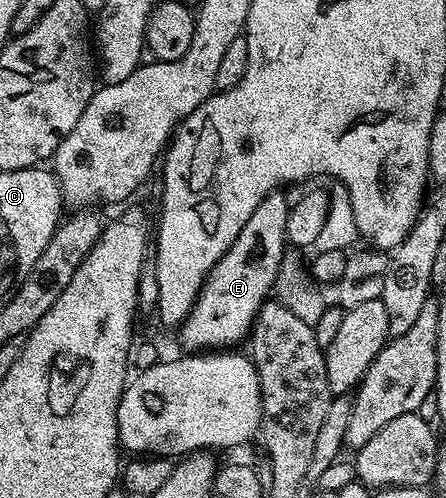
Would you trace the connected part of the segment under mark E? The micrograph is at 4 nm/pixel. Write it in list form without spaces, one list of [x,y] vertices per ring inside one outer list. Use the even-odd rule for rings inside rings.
[[[278,190],[265,197],[258,209],[250,213],[250,221],[242,225],[242,233],[238,233],[230,249],[206,277],[200,296],[192,306],[192,312],[178,328],[180,343],[185,352],[204,353],[209,349],[232,349],[249,338],[258,309],[269,302],[270,292],[276,286],[278,269],[289,246],[286,217],[290,199],[284,194],[283,190]]]

